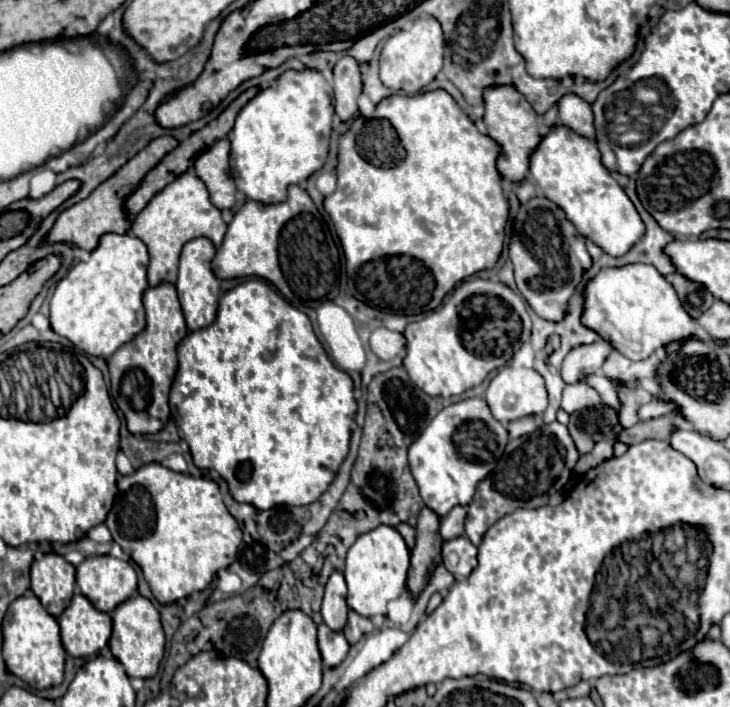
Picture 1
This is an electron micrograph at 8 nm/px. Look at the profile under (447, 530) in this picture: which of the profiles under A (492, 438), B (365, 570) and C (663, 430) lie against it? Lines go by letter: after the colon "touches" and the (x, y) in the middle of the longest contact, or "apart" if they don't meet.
A: touches (452, 509)
B: apart
C: apart

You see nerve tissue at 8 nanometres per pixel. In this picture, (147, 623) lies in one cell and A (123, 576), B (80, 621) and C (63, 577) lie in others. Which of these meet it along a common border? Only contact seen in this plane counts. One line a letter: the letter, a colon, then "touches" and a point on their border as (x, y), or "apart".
A: touches (123, 602)
B: touches (111, 630)
C: apart

